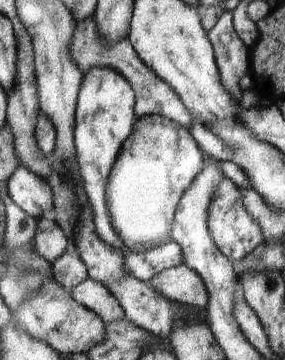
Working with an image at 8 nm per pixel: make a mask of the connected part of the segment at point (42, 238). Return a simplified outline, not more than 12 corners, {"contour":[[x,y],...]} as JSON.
{"contour":[[38,219],[35,248],[54,265],[71,247],[58,222]]}

